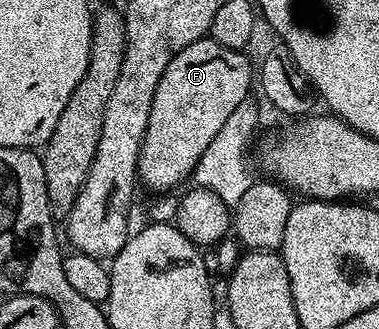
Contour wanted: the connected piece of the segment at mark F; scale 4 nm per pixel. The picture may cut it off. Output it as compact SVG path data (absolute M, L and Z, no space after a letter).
M210 36L200 38L194 44L182 48L170 64L166 64L166 72L158 80L158 88L154 92L154 102L150 108L150 120L146 124L146 134L140 145L140 159L136 164L138 178L152 190L158 192L172 192L179 182L189 181L193 177L193 170L202 159L202 154L209 147L214 136L226 119L249 99L248 92L254 88L254 62L247 58L244 50L226 48L218 44Z

